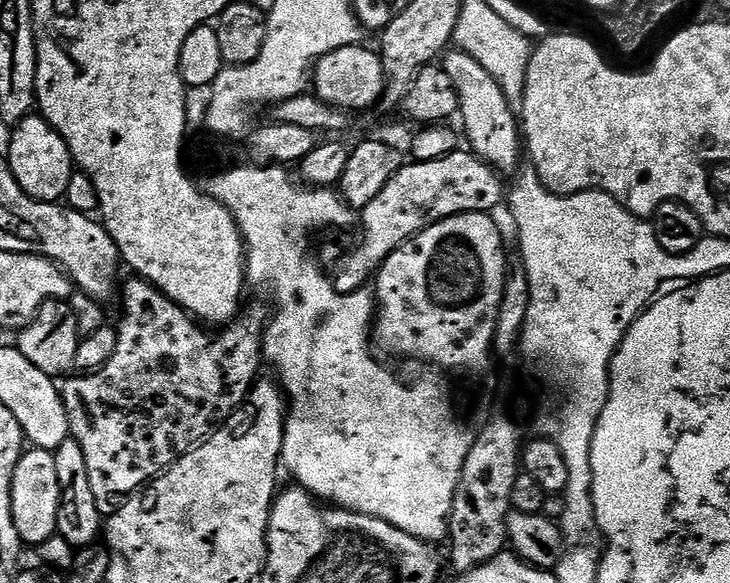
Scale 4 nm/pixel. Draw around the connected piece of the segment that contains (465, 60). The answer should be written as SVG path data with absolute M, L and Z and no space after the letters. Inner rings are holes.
M459 50L443 53L442 67L450 74L454 90L458 90L459 115L464 116L464 132L468 135L467 147L481 156L492 168L501 174L515 173L521 167L522 124L514 113L514 105L506 98L502 86L490 78L490 70L485 70L470 58L470 54Z

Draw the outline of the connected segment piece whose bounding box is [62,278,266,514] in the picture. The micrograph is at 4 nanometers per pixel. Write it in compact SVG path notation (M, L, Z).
M132 278L132 281L129 282L128 285L123 285L122 288L122 296L124 292L124 321L121 324L118 324L118 346L116 347L115 354L110 358L110 362L106 362L98 369L96 372L89 372L87 374L76 374L71 378L73 380L65 379L62 384L62 395L64 398L64 405L66 406L66 414L68 415L68 427L70 429L71 439L76 440L78 442L78 446L82 446L82 454L86 454L86 470L90 474L90 490L94 490L94 502L98 506L98 510L102 514L111 514L116 511L117 508L120 507L122 501L131 496L132 493L140 491L141 488L144 487L145 484L150 480L155 480L160 473L165 472L167 468L171 468L173 464L176 463L177 460L180 459L181 456L185 456L186 453L191 452L193 448L196 447L197 444L201 443L205 438L212 435L214 429L223 424L225 420L228 419L229 416L232 415L233 412L236 411L237 408L240 407L241 404L244 403L244 399L248 396L248 393L251 392L254 381L257 379L258 373L256 371L259 370L260 364L262 365L262 341L264 338L264 330L266 327L266 315L264 316L264 312L260 308L252 308L248 312L248 317L245 318L244 321L241 319L239 322L232 322L227 325L223 330L216 330L216 332L211 336L209 329L207 327L201 326L193 317L189 316L187 312L184 311L183 308L179 308L170 297L164 295L163 292L160 291L159 288L155 288L153 284L148 283L146 280L142 280L139 278Z

